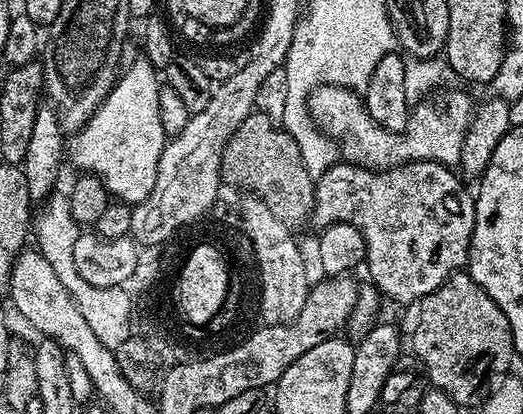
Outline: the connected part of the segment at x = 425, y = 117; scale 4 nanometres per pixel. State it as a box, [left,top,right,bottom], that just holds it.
[308,84,472,170]

